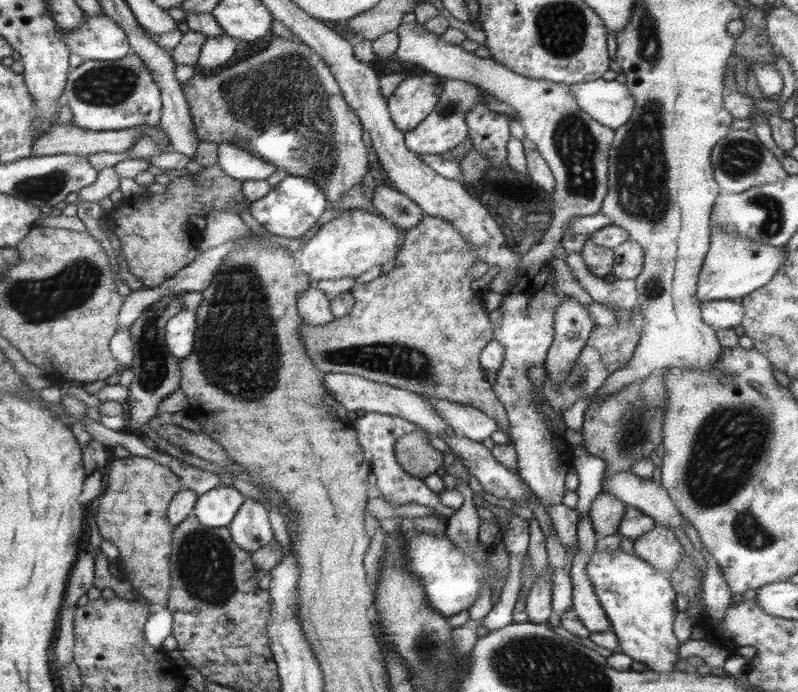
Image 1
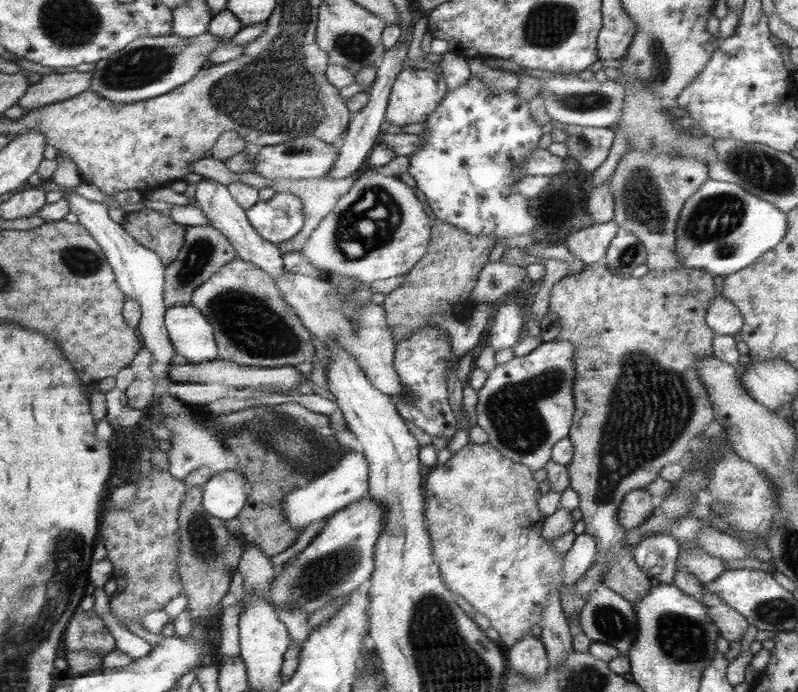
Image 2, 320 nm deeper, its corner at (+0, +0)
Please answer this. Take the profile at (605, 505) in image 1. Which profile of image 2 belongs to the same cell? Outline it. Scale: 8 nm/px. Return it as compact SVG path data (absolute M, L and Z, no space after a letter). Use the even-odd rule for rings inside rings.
M644 489L629 491L618 507L618 523L629 533L650 518L655 505L656 500Z

